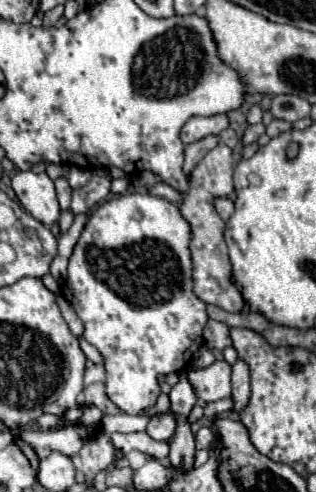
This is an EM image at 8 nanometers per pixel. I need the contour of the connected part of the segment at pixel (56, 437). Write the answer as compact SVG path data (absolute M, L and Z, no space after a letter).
M66 424L52 430L22 430L18 436L36 450L38 458L46 458L54 450L66 456L74 456L78 454L86 438L84 426L80 424Z

